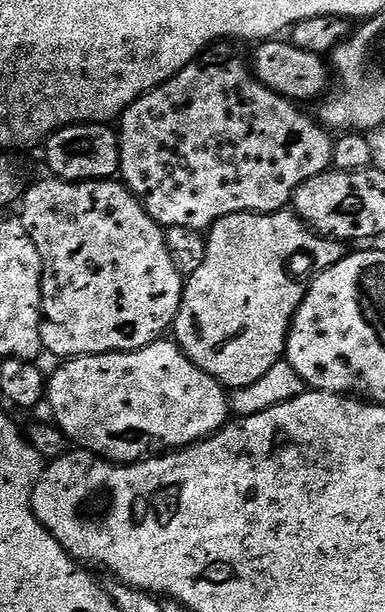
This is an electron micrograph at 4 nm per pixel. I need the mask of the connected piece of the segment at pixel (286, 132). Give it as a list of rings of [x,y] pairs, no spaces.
[[[212,53],[203,55],[190,62],[182,71],[178,71],[166,83],[142,95],[128,110],[118,118],[118,136],[120,139],[120,171],[119,180],[130,192],[140,200],[148,213],[165,230],[170,227],[190,227],[207,231],[212,224],[226,215],[235,213],[278,213],[287,210],[292,203],[296,189],[306,183],[306,179],[314,179],[314,175],[329,172],[332,165],[333,138],[313,116],[307,117],[299,104],[293,103],[286,97],[279,97],[274,91],[257,82],[249,62],[244,61],[236,53]]]

